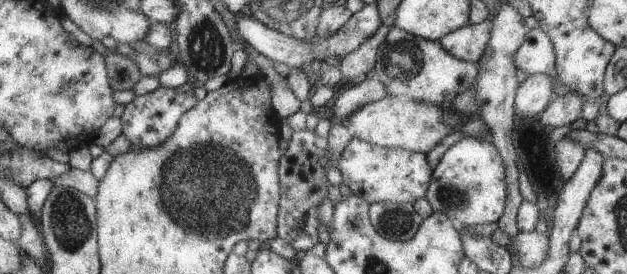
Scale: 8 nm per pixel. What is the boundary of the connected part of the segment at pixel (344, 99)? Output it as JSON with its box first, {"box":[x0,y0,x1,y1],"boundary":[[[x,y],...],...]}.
{"box":[333,78,387,123],"boundary":[[[368,78],[352,88],[349,87],[337,96],[333,106],[334,120],[345,123],[358,109],[382,100],[387,95],[386,87],[379,78]]]}

